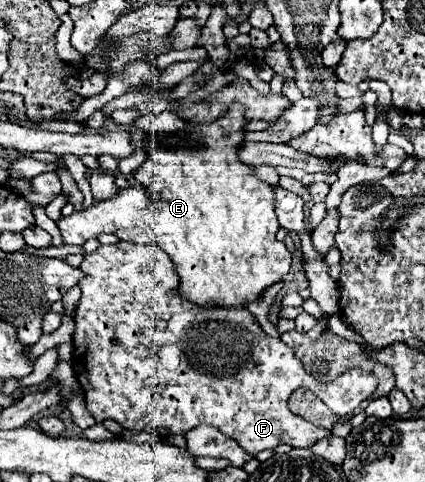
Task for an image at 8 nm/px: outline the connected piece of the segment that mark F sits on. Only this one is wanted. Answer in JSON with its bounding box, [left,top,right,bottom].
[73,241,377,455]

